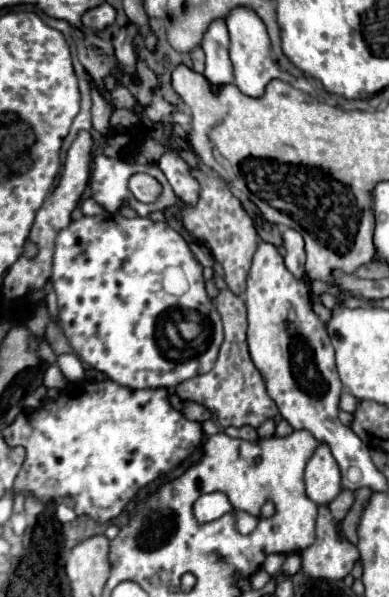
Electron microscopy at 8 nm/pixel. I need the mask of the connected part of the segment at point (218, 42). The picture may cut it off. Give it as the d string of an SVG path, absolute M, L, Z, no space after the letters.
M222 19L212 21L204 39L202 39L202 49L206 53L206 69L204 77L210 83L210 89L218 93L224 85L234 81L232 73L232 63L228 57L228 29Z

